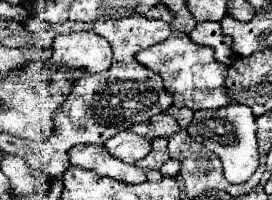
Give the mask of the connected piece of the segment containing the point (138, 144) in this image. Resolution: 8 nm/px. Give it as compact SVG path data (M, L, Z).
M119 131L115 137L107 139L105 147L113 157L125 163L135 163L137 159L143 159L151 151L151 143L145 137L131 135L127 131Z

